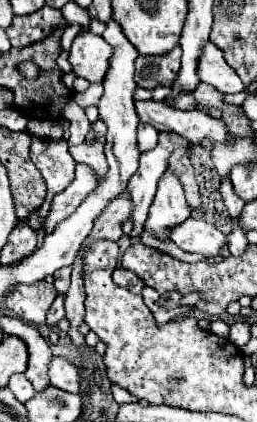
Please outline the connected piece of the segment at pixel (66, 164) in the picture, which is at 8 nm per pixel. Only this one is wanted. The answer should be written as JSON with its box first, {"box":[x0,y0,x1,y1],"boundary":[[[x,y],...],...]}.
{"box":[30,140,76,228],"boundary":[[[32,140],[30,148],[30,158],[36,164],[36,168],[42,172],[46,180],[46,200],[40,206],[40,226],[44,228],[44,218],[50,212],[52,206],[52,196],[56,192],[62,192],[74,178],[74,166],[76,162],[72,160],[68,152],[68,142],[66,140]]]}

